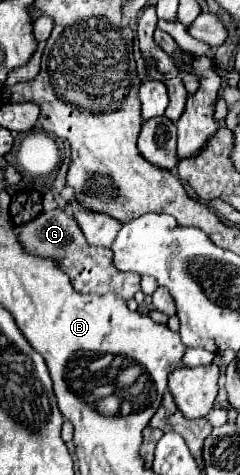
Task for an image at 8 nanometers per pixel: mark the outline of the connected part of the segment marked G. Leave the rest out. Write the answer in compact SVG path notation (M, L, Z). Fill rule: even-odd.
M52 210L52 212L42 212L28 224L18 226L18 240L22 242L26 252L32 252L34 256L40 258L54 258L60 262L62 270L70 276L74 288L80 294L120 294L124 300L130 300L138 290L140 290L140 276L138 274L122 274L112 266L110 250L108 248L98 248L86 244L86 238L82 230L78 228L76 220L72 214L64 210Z

